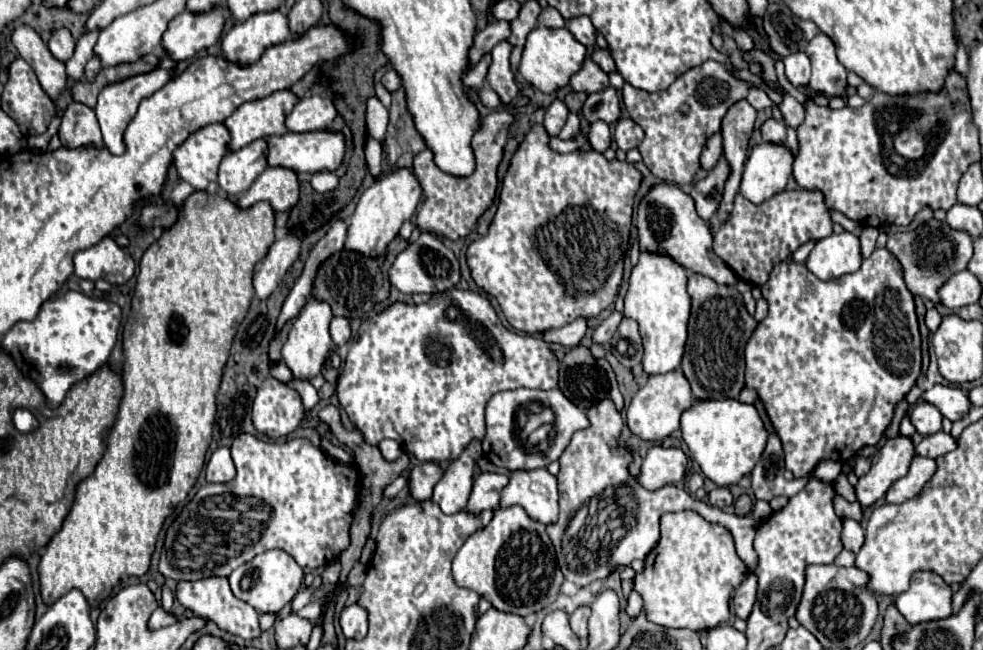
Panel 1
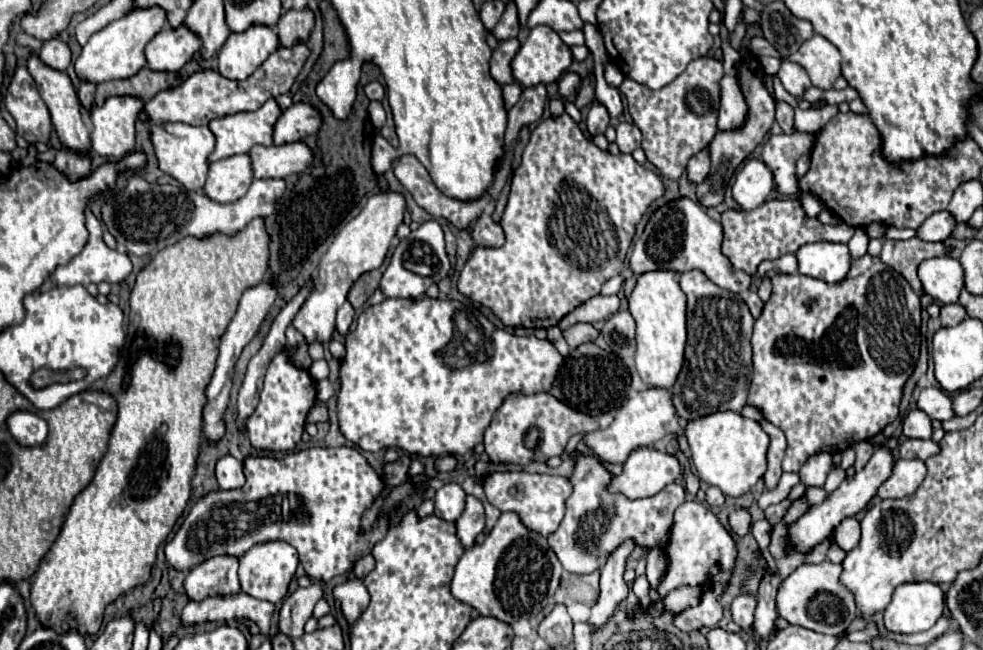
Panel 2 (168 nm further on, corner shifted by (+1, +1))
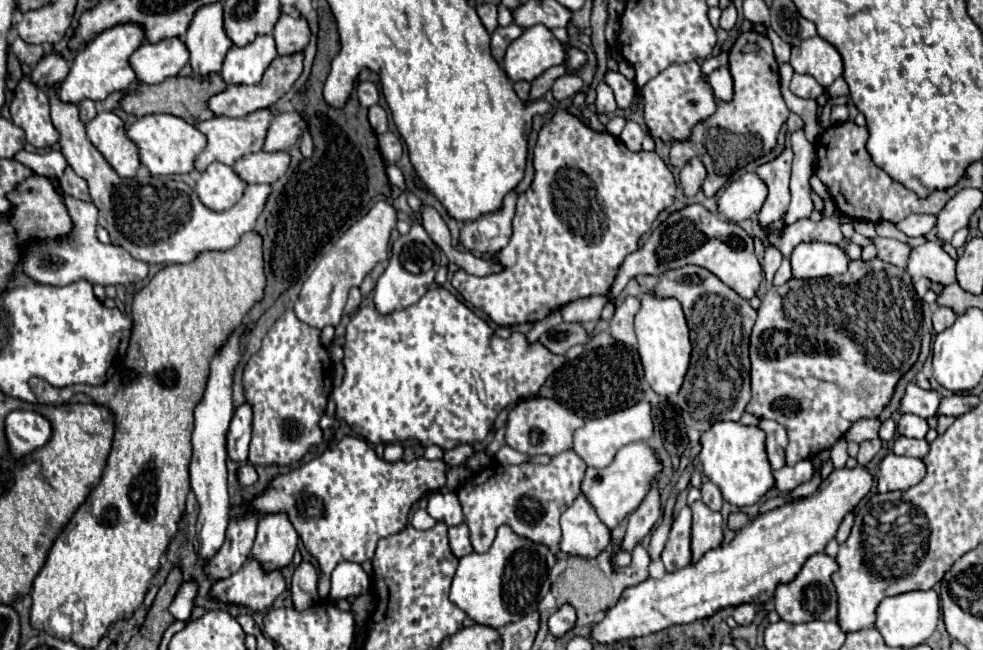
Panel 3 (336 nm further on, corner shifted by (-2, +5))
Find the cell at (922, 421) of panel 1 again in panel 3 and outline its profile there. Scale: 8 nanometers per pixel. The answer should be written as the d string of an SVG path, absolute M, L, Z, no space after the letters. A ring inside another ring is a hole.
M903 414L897 424L897 430L901 436L907 436L907 438L925 438L929 426L927 426L927 420L921 416Z

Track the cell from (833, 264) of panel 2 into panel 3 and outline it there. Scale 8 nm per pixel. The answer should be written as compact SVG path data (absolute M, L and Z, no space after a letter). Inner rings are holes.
M803 242L791 252L795 278L821 278L845 274L849 256L841 246L825 242Z

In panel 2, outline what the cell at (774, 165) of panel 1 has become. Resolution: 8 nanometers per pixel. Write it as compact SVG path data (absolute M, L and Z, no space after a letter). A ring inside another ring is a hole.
M748 160L744 168L736 174L732 186L732 198L740 210L758 208L774 188L774 176L760 160Z

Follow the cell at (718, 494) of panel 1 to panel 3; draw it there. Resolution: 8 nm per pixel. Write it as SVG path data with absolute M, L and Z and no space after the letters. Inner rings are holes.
M705 482L701 486L701 494L703 494L703 502L711 508L711 510L721 510L723 506L723 496L721 496L721 490L719 486L715 486L713 482Z

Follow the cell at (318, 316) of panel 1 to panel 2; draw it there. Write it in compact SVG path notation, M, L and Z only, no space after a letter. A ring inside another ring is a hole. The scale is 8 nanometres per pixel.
M384 192L374 194L368 198L362 212L345 223L336 234L332 246L322 256L314 276L312 276L312 290L298 310L296 318L292 320L292 326L304 334L306 342L326 342L334 334L334 320L336 310L346 302L346 294L352 288L354 280L362 276L364 272L376 270L390 248L392 238L396 236L398 224L402 224L404 216L404 196L398 192Z

